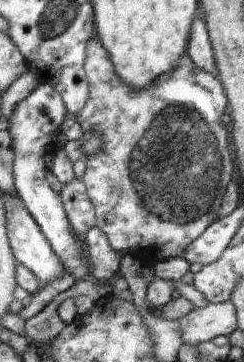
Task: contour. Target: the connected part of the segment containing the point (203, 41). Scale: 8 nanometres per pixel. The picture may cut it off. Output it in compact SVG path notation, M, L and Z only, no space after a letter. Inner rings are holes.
M198 16L191 23L186 54L201 70L209 72L214 77L218 76L208 30L204 20Z

